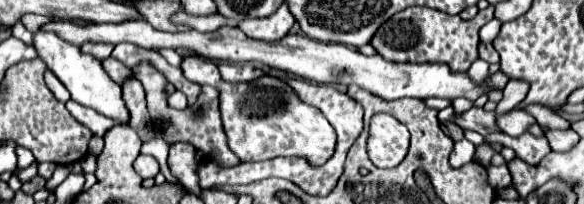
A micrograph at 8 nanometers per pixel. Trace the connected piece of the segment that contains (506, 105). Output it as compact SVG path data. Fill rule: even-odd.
M511 79L503 91L503 101L497 105L495 113L497 115L503 115L507 111L511 111L513 107L517 107L525 97L527 97L527 91L529 91L529 83L527 81L515 81Z

